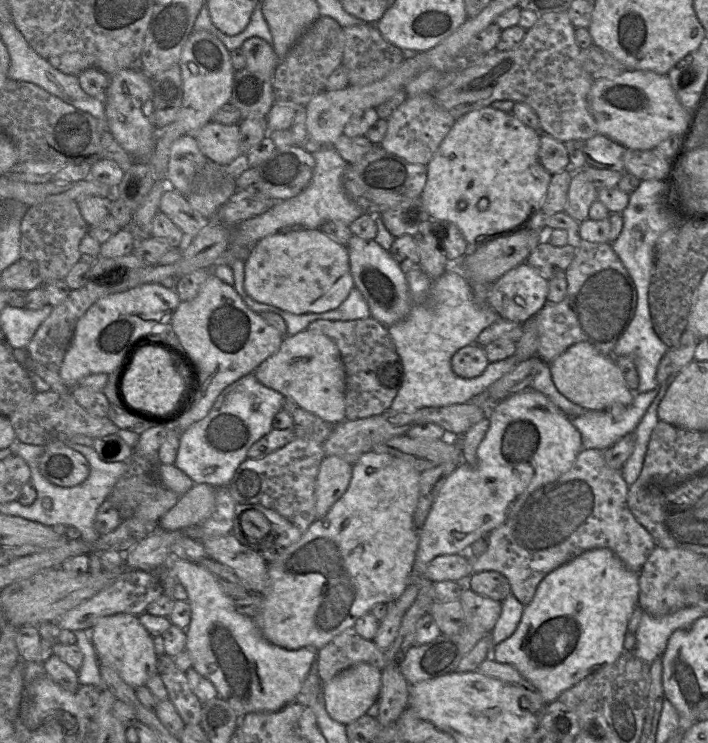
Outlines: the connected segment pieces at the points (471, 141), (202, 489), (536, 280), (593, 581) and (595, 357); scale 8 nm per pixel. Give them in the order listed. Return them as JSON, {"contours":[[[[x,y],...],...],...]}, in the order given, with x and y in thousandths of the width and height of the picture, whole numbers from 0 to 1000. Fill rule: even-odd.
{"contours":[[[[695,143],[665,149],[647,159],[630,182],[612,213],[603,222],[603,244],[595,261],[595,271],[612,297],[633,297],[643,301],[664,332],[672,332],[688,324],[718,318],[742,307],[763,303],[764,281],[778,242],[778,234],[766,223],[761,214],[764,179],[743,170],[723,152],[715,152]]],[[[274,651],[225,700],[225,711],[257,715],[294,699],[304,682],[304,658],[295,651]]],[[[740,353],[692,384],[689,409],[708,428],[740,436],[768,413],[773,397],[774,378]]],[[[859,738],[831,740],[802,758],[777,770],[760,787],[751,809],[740,817],[737,832],[727,851],[715,861],[695,871],[696,886],[701,891],[720,894],[746,915],[764,934],[773,948],[785,942],[794,931],[815,921],[818,917],[864,892],[881,876],[881,859],[886,851],[887,836],[901,817],[903,803],[903,771],[888,766]]],[[[829,460],[809,463],[775,493],[788,526],[831,553],[853,553],[859,545],[869,541],[887,548],[894,541],[895,528],[886,521],[867,480],[849,476]]]]}

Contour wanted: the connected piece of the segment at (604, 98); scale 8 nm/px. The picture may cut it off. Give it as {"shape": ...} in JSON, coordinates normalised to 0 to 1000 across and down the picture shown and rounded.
{"shape":[[[884,94],[874,102],[839,109],[832,141],[845,179],[888,202],[922,202],[935,190],[960,182],[969,172],[973,148],[959,137],[942,101],[914,94]]]}

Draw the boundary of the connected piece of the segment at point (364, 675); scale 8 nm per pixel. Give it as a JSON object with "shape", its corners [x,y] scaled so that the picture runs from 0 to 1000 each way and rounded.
{"shape":[[[520,892],[501,894],[456,921],[459,952],[465,964],[486,976],[518,960],[532,945],[540,903]]]}

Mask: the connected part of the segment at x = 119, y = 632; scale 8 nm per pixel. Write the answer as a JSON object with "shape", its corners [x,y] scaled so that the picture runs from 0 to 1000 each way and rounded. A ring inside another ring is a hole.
{"shape":[[[168,825],[138,833],[127,852],[140,891],[161,900],[172,915],[192,927],[205,923],[208,915],[222,907],[222,882],[216,857],[198,838],[195,829]]]}

